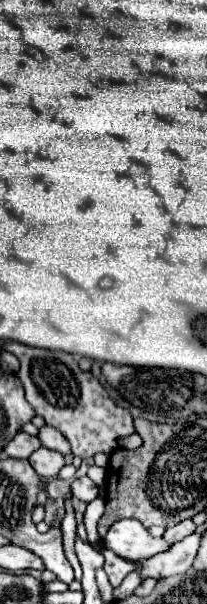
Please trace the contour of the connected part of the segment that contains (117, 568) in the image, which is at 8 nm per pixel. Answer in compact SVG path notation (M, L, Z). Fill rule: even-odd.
M104 549L100 553L104 556L104 570L106 570L106 574L108 574L108 578L110 578L110 584L112 584L114 588L120 586L120 582L122 582L132 570L136 570L136 564L134 564L134 562L128 562L128 560L116 556L116 554L110 552L110 550Z

